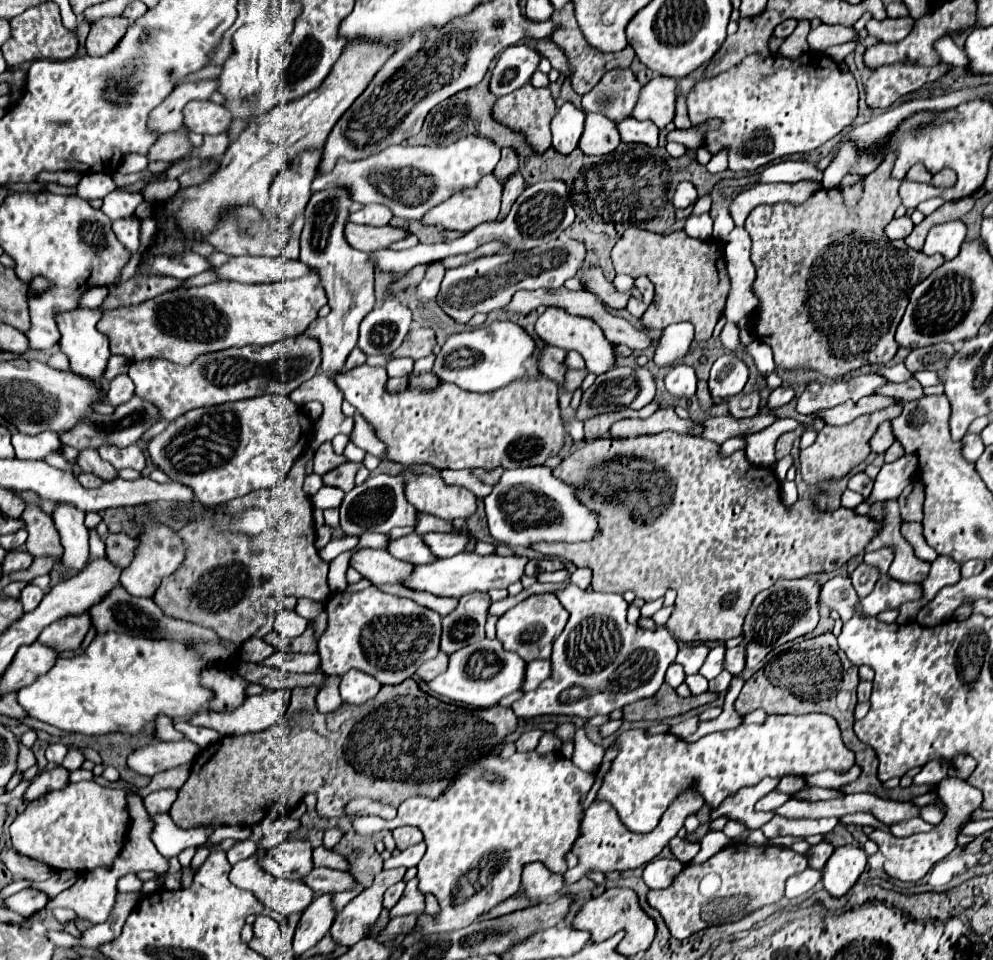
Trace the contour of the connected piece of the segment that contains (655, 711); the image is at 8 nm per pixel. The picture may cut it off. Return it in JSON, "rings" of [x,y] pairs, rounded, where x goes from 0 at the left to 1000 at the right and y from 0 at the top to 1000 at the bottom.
{"rings":[[[667,714],[665,722],[653,730],[642,730],[640,734],[628,736],[628,749],[630,751],[663,751],[673,749],[681,745],[689,745],[695,739],[701,739],[705,734],[711,734],[719,730],[719,722],[709,722],[703,726],[683,726],[683,722],[675,714]]]}

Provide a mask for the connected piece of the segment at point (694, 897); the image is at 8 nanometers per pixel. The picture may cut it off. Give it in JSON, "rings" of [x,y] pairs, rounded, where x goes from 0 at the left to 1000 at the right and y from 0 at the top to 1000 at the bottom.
{"rings":[[[735,878],[713,897],[703,901],[691,901],[675,924],[665,928],[653,928],[651,939],[667,953],[677,976],[687,980],[711,968],[709,961],[727,964],[743,959],[763,945],[785,939],[790,934],[792,916],[800,909],[810,907],[812,903],[814,895],[794,882],[759,882],[751,878]]]}

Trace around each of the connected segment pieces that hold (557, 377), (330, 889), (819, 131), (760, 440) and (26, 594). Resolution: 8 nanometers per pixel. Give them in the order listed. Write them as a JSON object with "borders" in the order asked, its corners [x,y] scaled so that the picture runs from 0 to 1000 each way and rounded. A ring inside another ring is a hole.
{"borders":[[[[548,359],[546,366],[544,366],[544,372],[542,372],[542,386],[560,397],[562,401],[568,401],[568,391],[572,386],[572,382],[568,380],[568,374],[570,374],[570,366],[568,364],[562,364],[562,361],[556,361],[556,359]]],[[[330,903],[314,905],[310,911],[304,914],[304,918],[312,926],[316,926],[316,930],[340,930],[340,928],[354,926],[361,920],[352,909],[330,905]]],[[[812,53],[804,61],[794,61],[785,55],[775,55],[773,59],[753,57],[745,68],[729,74],[717,82],[707,82],[691,99],[693,122],[699,132],[711,128],[713,124],[725,124],[727,130],[719,136],[711,136],[709,153],[721,161],[727,155],[733,157],[733,176],[759,180],[761,176],[785,166],[790,161],[814,159],[824,155],[828,149],[842,143],[850,132],[858,130],[864,116],[864,91],[858,76],[848,76],[844,66],[834,61],[832,55]]],[[[783,436],[773,447],[761,451],[761,453],[749,453],[753,459],[753,480],[765,486],[775,486],[779,482],[779,464],[781,457],[804,445],[804,439],[800,436]]],[[[28,607],[28,609],[22,614],[20,626],[22,626],[22,630],[24,630],[26,636],[34,636],[34,634],[38,632],[38,628],[42,626],[42,622],[44,622],[44,616],[42,616],[40,611]]]]}

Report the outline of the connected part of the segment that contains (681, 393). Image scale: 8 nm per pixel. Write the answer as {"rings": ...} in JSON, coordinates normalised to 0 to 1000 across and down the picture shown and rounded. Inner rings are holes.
{"rings":[[[681,380],[681,382],[677,382],[671,389],[671,393],[669,393],[671,405],[679,414],[689,414],[689,416],[695,416],[701,409],[701,399],[703,399],[701,389],[693,380]]]}

